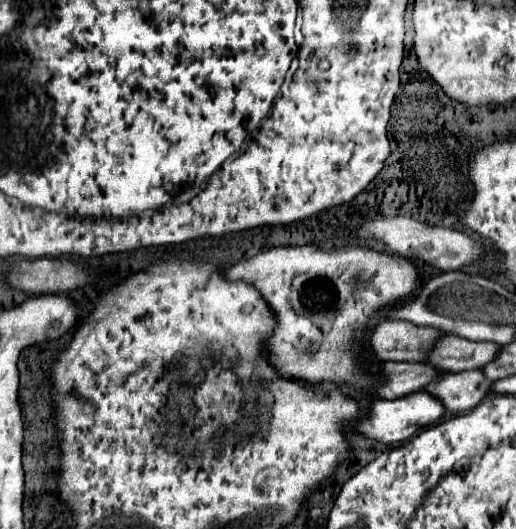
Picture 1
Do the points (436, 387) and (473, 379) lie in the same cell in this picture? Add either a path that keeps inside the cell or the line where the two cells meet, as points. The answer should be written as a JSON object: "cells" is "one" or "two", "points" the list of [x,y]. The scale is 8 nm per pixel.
{"cells":"one","points":[[455,385]]}

